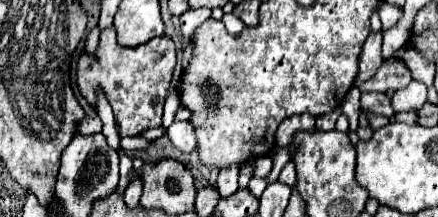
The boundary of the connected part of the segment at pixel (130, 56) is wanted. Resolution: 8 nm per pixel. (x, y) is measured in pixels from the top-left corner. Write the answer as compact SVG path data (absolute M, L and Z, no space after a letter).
M111 26L101 32L95 58L89 58L87 54L79 58L77 82L83 96L91 104L95 104L95 92L97 92L97 86L101 86L115 112L119 134L137 136L145 128L161 126L163 102L173 76L173 68L175 68L175 44L171 38L159 36L137 48L123 48L117 44L115 28Z

